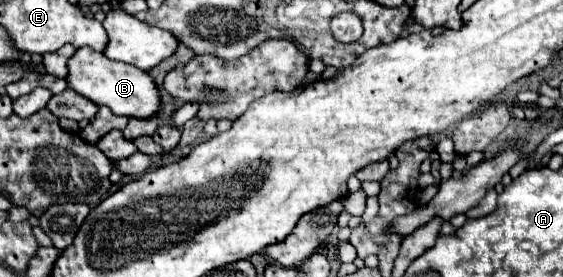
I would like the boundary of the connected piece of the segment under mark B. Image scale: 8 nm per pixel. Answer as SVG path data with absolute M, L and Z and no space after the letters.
M81 47L69 59L69 75L67 83L71 89L91 99L95 105L107 105L115 115L135 117L135 119L151 119L161 111L161 93L151 79L151 75L135 65L119 63L107 59L103 53L93 51L91 47Z

